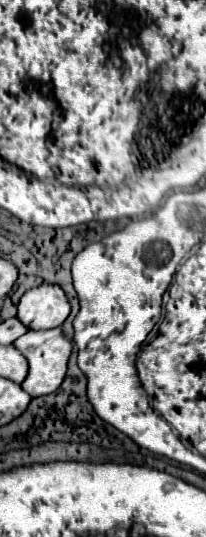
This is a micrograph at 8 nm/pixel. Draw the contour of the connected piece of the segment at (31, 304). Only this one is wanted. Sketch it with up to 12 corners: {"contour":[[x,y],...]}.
{"contour":[[56,284],[28,290],[16,318],[28,330],[58,328],[70,314]]}

